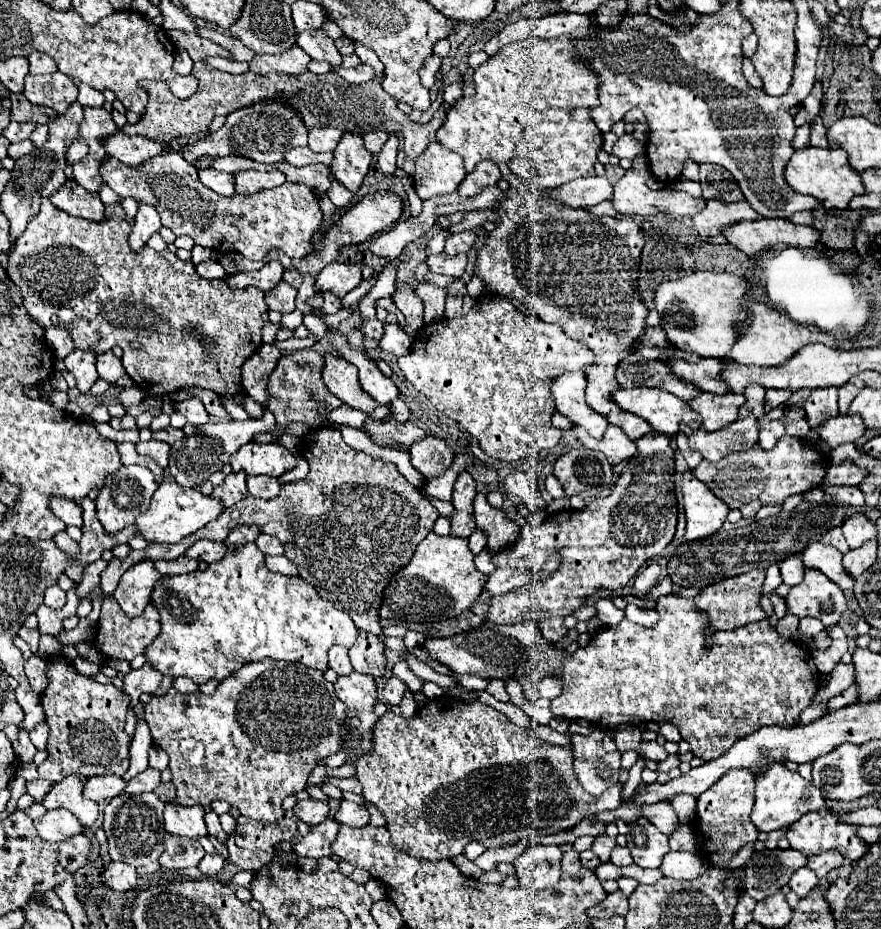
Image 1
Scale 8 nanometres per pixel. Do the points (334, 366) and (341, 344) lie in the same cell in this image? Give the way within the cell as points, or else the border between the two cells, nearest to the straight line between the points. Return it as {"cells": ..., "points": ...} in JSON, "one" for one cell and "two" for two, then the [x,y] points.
{"cells":"two","points":[[339,356],[358,368],[361,388],[371,398],[377,400],[379,404],[392,405]]}

